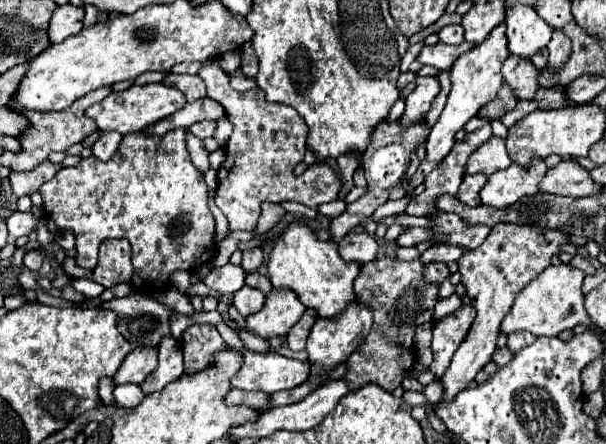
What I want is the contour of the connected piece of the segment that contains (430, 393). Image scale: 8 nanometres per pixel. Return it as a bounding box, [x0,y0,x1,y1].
[424,380,443,405]

